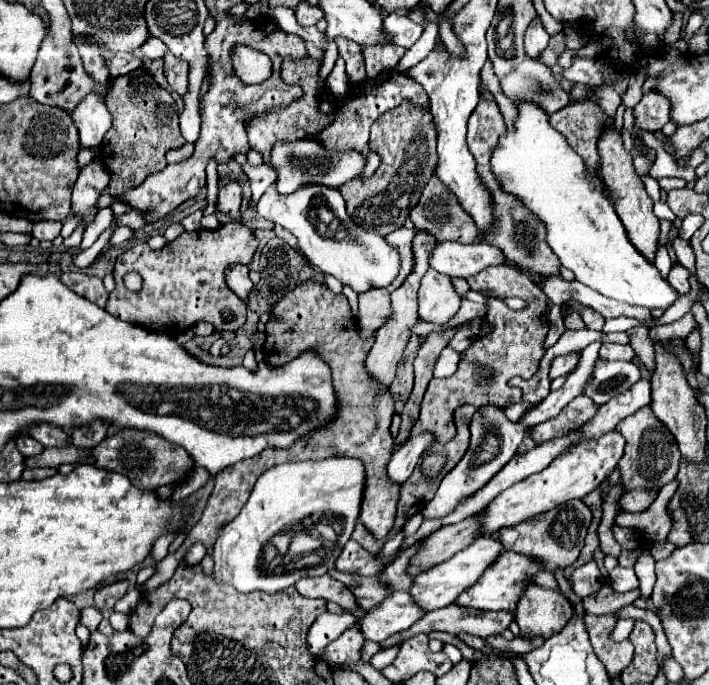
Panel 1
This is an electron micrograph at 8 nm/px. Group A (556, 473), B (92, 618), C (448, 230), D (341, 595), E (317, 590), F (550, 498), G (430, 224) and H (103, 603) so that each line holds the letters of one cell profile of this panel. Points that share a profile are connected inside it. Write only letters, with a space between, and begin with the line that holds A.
A F
B
C G
D E
H

